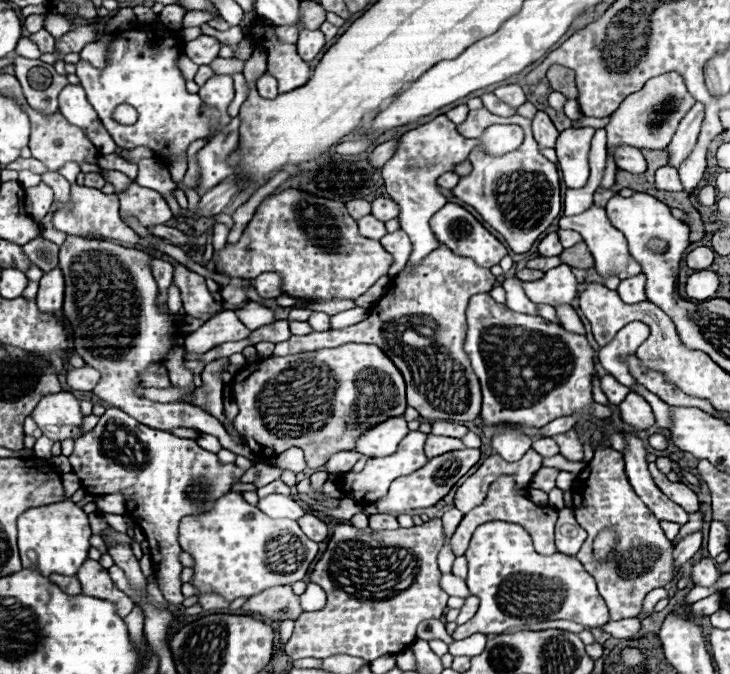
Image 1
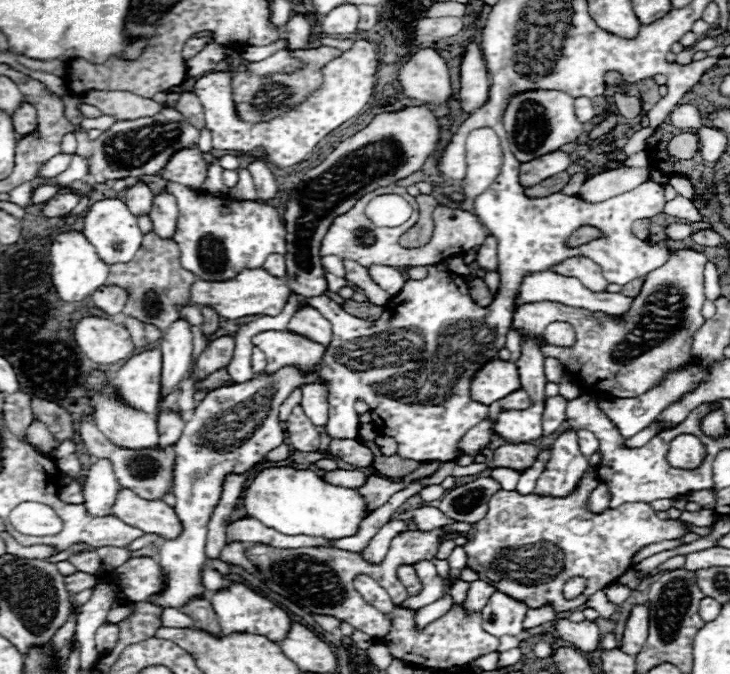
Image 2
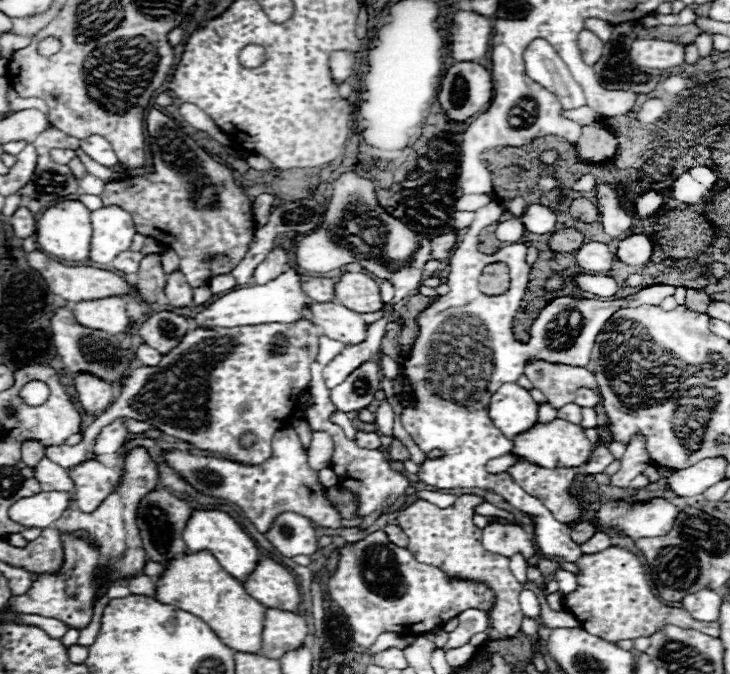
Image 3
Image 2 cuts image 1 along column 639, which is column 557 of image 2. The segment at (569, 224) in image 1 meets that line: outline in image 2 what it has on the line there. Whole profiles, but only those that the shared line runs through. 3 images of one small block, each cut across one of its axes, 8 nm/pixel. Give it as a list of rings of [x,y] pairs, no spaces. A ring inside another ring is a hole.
[[[572,256],[568,260],[562,260],[562,264],[554,266],[554,272],[562,274],[562,276],[578,278],[592,292],[602,292],[606,288],[606,284],[608,284],[604,280],[604,276],[602,276],[600,266],[594,264],[586,256]]]

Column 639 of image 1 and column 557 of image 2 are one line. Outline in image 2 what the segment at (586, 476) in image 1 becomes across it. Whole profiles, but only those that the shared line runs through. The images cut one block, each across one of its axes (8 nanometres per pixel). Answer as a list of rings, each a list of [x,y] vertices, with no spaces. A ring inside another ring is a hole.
[[[590,470],[590,472],[586,472],[586,474],[582,476],[582,480],[578,482],[578,486],[574,488],[574,494],[570,494],[570,498],[542,498],[542,496],[538,496],[538,494],[534,494],[534,492],[532,492],[532,494],[518,494],[516,490],[512,490],[512,492],[498,490],[498,494],[494,494],[494,498],[490,498],[490,506],[488,506],[486,518],[482,518],[482,522],[472,524],[472,528],[470,528],[468,534],[466,534],[468,542],[464,544],[464,552],[466,552],[466,556],[468,556],[470,566],[476,570],[478,578],[480,578],[480,580],[486,580],[488,584],[492,584],[498,592],[510,594],[512,598],[518,598],[520,602],[526,602],[528,610],[530,610],[530,608],[540,608],[540,606],[544,606],[544,604],[550,604],[550,606],[554,608],[554,612],[560,614],[560,612],[568,612],[568,610],[576,610],[576,608],[580,608],[580,606],[586,606],[586,600],[588,600],[594,592],[604,590],[604,588],[608,588],[610,584],[614,584],[622,574],[626,574],[626,572],[632,568],[632,558],[636,556],[636,552],[638,552],[640,548],[644,548],[644,546],[648,546],[648,544],[654,544],[654,542],[660,542],[660,540],[682,538],[684,534],[688,534],[686,526],[684,526],[680,520],[660,520],[660,518],[656,516],[656,512],[650,508],[650,504],[644,504],[644,502],[624,503],[620,508],[614,508],[614,510],[606,508],[606,510],[600,512],[600,514],[590,512],[590,510],[588,510],[588,498],[590,498],[590,492],[592,492],[598,484],[600,484],[600,482],[598,482],[596,470]],[[572,576],[586,576],[586,578],[588,578],[588,588],[586,588],[586,592],[584,592],[584,604],[574,604],[574,602],[570,602],[570,600],[564,600],[564,596],[562,596],[562,586],[564,586],[566,580],[572,578]]]

